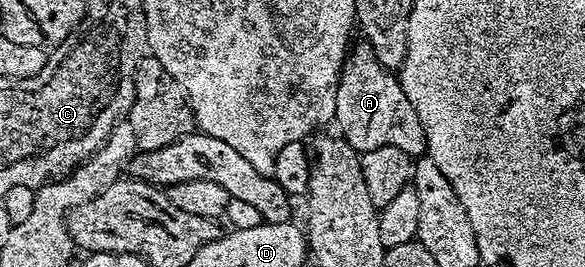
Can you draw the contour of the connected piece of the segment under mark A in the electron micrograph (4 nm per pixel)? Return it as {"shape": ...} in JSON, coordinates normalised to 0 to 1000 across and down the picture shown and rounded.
{"shape":[[[629,157],[615,161],[595,184],[573,352],[573,464],[583,476],[581,506],[614,577],[648,547],[682,547],[708,592],[728,581],[723,457],[716,457],[684,296],[648,232]]]}

